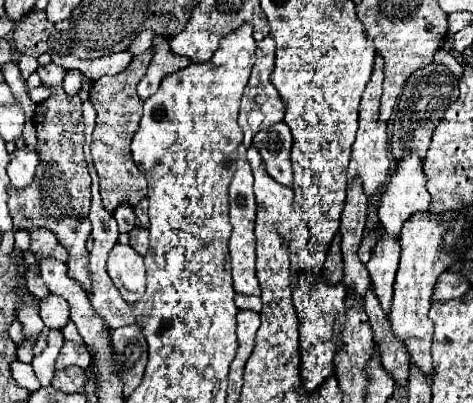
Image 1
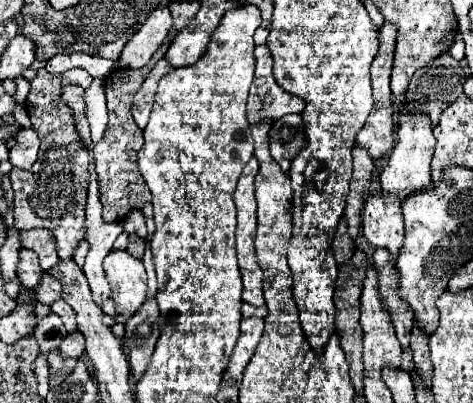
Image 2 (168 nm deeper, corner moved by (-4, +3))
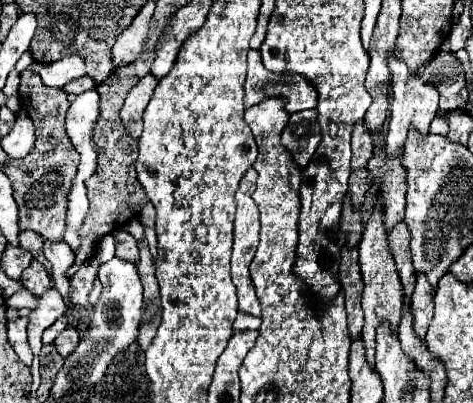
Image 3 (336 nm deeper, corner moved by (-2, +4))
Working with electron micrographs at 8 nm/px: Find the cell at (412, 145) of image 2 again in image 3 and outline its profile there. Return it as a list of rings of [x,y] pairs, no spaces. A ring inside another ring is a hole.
[[[395,53],[391,55],[389,61],[389,69],[391,69],[391,119],[389,119],[389,133],[387,133],[387,145],[385,145],[385,155],[389,159],[397,157],[403,151],[405,139],[409,129],[417,129],[423,137],[429,133],[429,123],[433,121],[435,113],[437,113],[437,101],[439,101],[439,93],[433,85],[421,81],[421,77],[417,73],[411,73],[407,69],[407,65],[403,65],[403,61],[399,61],[395,57]]]

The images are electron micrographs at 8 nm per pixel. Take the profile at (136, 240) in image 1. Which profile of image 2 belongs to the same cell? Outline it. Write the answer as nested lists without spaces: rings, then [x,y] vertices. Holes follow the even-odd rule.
[[[131,234],[129,236],[129,246],[127,246],[127,252],[135,258],[143,258],[143,252],[145,252],[145,240],[141,240],[139,236]]]

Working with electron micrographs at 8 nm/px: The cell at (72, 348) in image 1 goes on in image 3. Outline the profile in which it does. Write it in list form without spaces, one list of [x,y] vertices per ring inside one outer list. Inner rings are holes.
[[[67,327],[59,333],[59,337],[55,339],[55,347],[59,351],[61,357],[67,357],[69,353],[75,351],[75,347],[79,345],[79,333],[75,327]]]

